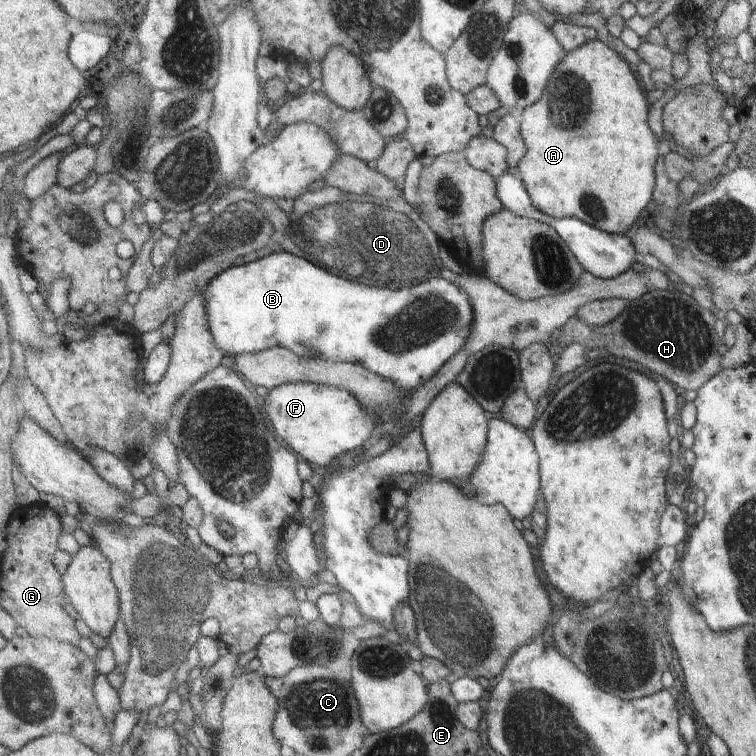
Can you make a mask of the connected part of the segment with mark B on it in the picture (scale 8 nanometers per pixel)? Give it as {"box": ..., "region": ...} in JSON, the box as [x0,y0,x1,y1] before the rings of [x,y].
{"box":[202,250,474,393],"region":[[[287,250],[283,252],[274,252],[265,255],[264,258],[250,262],[250,264],[242,264],[242,266],[232,266],[218,274],[205,288],[202,294],[205,296],[205,309],[207,310],[207,320],[210,333],[215,338],[215,344],[219,346],[221,351],[228,352],[228,355],[234,356],[241,353],[256,353],[273,347],[285,347],[295,350],[307,357],[319,357],[331,362],[356,364],[366,368],[368,371],[375,373],[382,379],[392,382],[400,391],[412,393],[420,389],[425,383],[428,383],[434,376],[440,372],[440,368],[459,349],[467,342],[471,322],[474,320],[474,309],[472,309],[471,301],[468,299],[463,289],[458,285],[451,284],[444,277],[437,277],[425,284],[418,284],[416,288],[402,288],[402,290],[392,290],[392,288],[374,288],[374,286],[364,286],[352,280],[344,280],[338,278],[338,274],[331,273],[323,267],[319,267],[308,261],[304,257],[298,257]]]}

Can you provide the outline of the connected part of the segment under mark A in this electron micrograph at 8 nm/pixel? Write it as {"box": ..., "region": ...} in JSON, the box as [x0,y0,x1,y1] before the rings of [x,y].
{"box":[517,40,667,235],"region":[[[590,40],[564,56],[540,99],[524,109],[519,126],[527,153],[517,173],[537,210],[554,219],[573,217],[618,235],[628,232],[638,220],[647,221],[655,201],[659,159],[667,144],[656,140],[652,132],[652,104],[648,104],[645,85],[640,84],[641,76],[636,75],[636,68],[612,44]]]}

